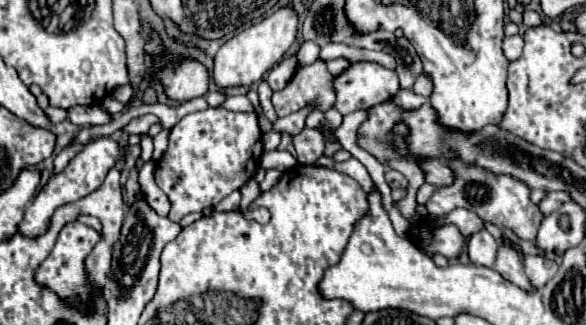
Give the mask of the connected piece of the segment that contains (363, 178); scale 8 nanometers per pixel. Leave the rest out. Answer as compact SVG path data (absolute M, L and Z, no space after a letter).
M321 155L321 157L315 161L315 165L329 167L329 169L335 169L335 171L341 171L341 173L347 173L349 177L353 177L353 179L365 189L365 193L373 191L373 181L371 181L367 169L365 169L364 165L354 157L338 163L337 161L333 161L331 157L327 157L327 155Z

